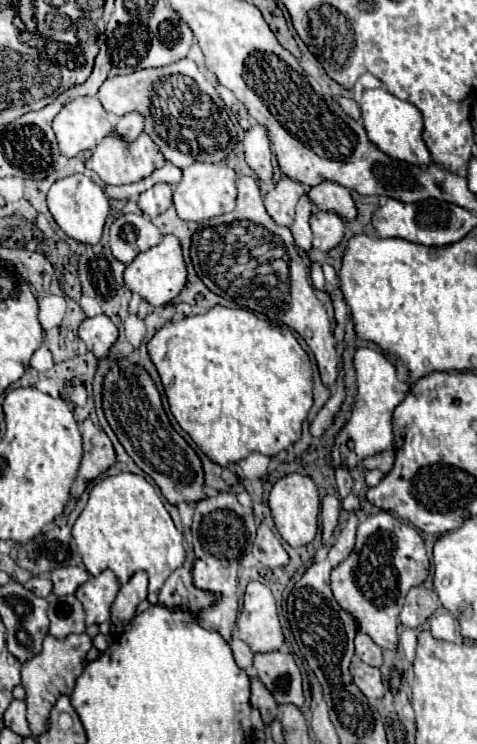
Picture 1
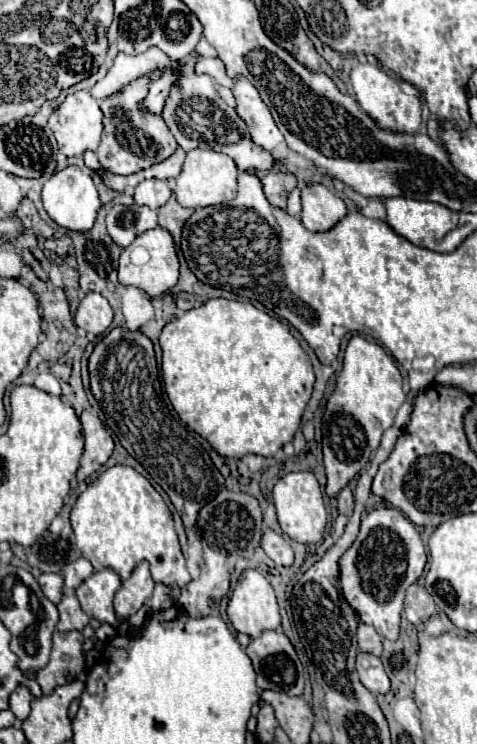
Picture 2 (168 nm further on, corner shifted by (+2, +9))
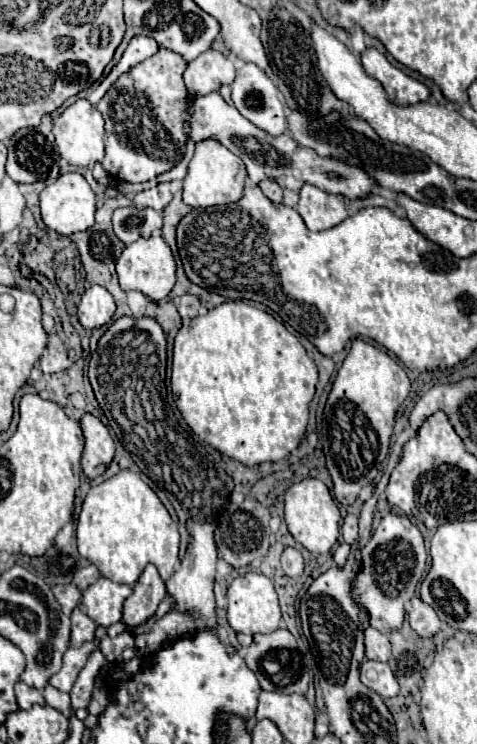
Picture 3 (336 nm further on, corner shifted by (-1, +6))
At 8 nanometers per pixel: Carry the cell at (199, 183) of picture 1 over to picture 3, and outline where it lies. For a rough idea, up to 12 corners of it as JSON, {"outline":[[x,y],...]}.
{"outline":[[216,141],[196,145],[182,191],[194,209],[236,203],[246,167]]}

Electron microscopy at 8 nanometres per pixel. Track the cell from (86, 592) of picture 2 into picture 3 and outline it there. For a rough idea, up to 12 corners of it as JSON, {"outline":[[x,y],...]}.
{"outline":[[100,577],[82,593],[96,625],[122,619],[132,587]]}

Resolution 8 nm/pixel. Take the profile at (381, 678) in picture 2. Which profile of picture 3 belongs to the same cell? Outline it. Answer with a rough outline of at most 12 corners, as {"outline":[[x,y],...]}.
{"outline":[[364,661],[360,681],[380,697],[394,697],[398,681],[388,663]]}

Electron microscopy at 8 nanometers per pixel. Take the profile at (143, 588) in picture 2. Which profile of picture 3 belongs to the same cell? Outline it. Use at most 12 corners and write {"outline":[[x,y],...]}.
{"outline":[[148,565],[124,601],[122,623],[142,625],[158,609],[166,585]]}

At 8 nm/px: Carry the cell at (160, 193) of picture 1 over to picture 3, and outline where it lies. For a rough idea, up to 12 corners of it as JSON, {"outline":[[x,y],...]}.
{"outline":[[168,183],[134,195],[138,209],[162,211],[172,199]]}

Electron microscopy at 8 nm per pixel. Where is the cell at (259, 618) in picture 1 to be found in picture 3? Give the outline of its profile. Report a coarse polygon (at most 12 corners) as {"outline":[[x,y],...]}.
{"outline":[[246,573],[228,587],[236,633],[272,633],[282,615],[274,583]]}

